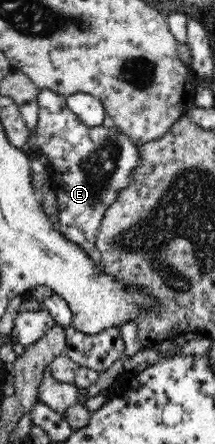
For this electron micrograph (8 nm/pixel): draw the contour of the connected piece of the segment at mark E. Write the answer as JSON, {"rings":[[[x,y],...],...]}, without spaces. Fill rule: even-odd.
{"rings":[[[41,89],[36,101],[39,115],[35,140],[49,162],[49,185],[59,205],[56,225],[61,234],[73,244],[78,244],[92,261],[100,264],[101,253],[95,244],[98,228],[119,193],[135,182],[133,173],[140,162],[140,148],[116,125],[108,128],[84,124],[67,106],[64,95]]]}

